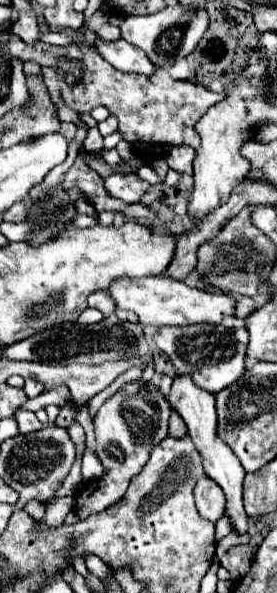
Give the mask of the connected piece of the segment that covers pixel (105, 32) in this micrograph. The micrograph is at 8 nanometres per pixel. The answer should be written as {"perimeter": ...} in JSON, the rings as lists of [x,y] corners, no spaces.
{"perimeter":[[[107,23],[99,30],[96,31],[96,34],[100,37],[103,38],[104,40],[107,40],[109,42],[116,42],[121,38],[120,36],[120,29],[119,27],[109,25],[110,23]]]}

